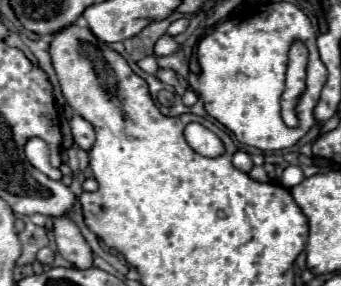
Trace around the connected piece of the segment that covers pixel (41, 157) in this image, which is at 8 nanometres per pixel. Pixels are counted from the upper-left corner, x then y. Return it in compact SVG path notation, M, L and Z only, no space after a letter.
M30 138L24 146L24 154L28 158L28 162L38 168L40 172L48 175L53 180L61 180L62 173L58 168L50 166L50 158L48 158L49 149L46 142L42 138Z

